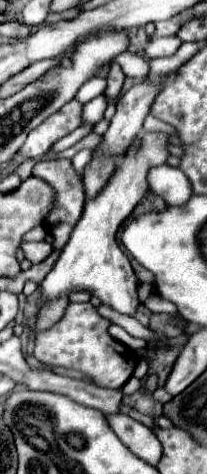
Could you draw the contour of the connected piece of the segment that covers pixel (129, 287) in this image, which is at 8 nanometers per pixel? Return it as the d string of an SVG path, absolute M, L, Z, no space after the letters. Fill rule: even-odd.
M161 131L143 133L127 149L127 155L123 155L117 161L115 171L111 173L107 185L93 199L87 199L83 215L75 225L71 239L63 247L53 269L43 279L41 283L43 303L59 295L69 295L71 291L85 289L91 295L95 295L103 305L109 305L117 313L123 313L123 315L137 313L139 309L137 277L131 269L127 255L121 251L117 243L117 231L123 225L123 221L131 215L131 211L147 197L149 193L147 173L151 167L167 163L167 157L169 157L167 147L169 147L167 133L161 133Z

